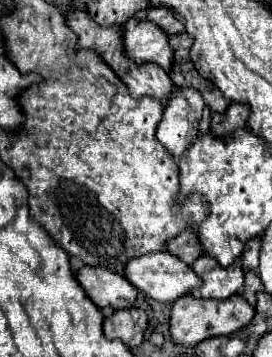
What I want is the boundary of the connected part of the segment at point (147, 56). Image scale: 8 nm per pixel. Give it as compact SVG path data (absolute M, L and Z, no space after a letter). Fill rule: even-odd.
M130 18L124 32L126 56L136 62L156 62L160 68L170 72L174 50L168 42L168 34L150 20Z

